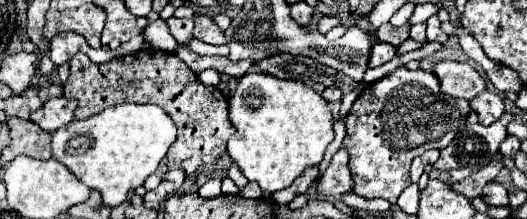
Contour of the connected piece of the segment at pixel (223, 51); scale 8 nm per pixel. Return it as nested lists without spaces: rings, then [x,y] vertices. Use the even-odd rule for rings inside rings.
[[[192,40],[186,46],[200,56],[228,56],[228,46],[212,46],[212,44],[206,44],[200,40]]]

